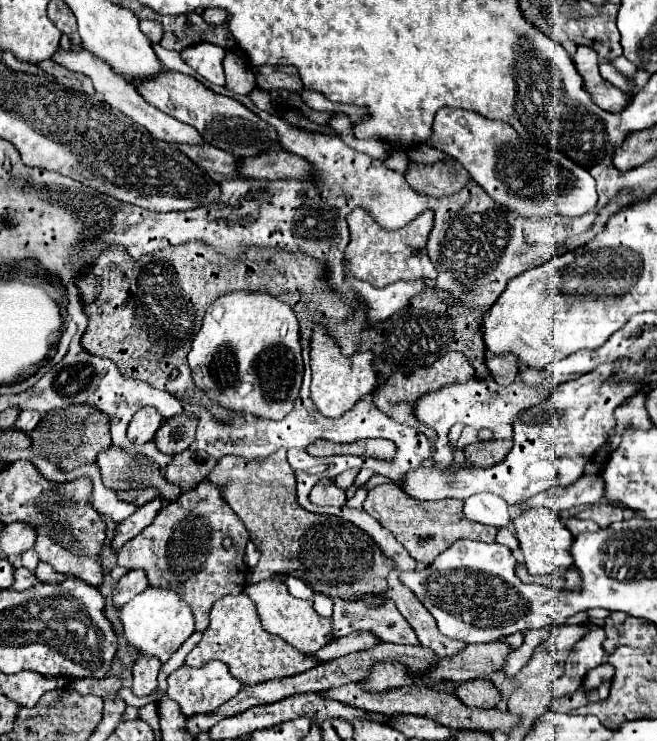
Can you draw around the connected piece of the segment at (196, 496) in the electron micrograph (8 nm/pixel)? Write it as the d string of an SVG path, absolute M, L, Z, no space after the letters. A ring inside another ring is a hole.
M202 481L196 489L182 493L178 501L164 505L142 533L120 549L118 565L126 569L142 569L150 587L172 589L178 593L194 613L196 631L202 633L208 627L212 605L226 595L242 593L246 587L246 543L248 531L242 519L222 499L216 485ZM226 537L232 539L230 549L222 547Z

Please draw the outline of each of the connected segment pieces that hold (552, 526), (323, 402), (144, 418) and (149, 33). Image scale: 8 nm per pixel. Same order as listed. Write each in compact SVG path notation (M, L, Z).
M526 507L524 513L518 519L514 519L514 527L516 539L524 553L524 565L530 575L550 575L550 573L564 575L574 565L574 557L570 555L570 543L574 541L574 535L566 529L566 525L554 511L544 507L536 509Z
M322 325L314 327L312 341L310 341L310 365L312 365L312 403L324 417L342 417L350 407L356 405L358 399L372 393L376 387L376 373L372 367L374 355L368 353L356 353L354 359L346 359L340 353L340 347L332 337L326 335Z
M152 407L140 409L128 425L128 439L134 441L134 445L144 445L154 439L160 425L162 425L162 417L156 413L156 409Z
M140 21L140 29L142 33L152 41L152 43L160 43L162 35L164 35L164 27L160 21Z

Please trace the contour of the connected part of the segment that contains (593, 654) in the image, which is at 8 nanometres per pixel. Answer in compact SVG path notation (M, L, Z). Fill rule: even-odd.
M592 621L582 623L582 627L586 627L586 635L570 651L570 655L566 659L564 675L554 681L556 697L578 691L586 671L590 671L592 667L602 665L606 661L606 651L602 647L604 637L606 637L604 629ZM578 679L580 679L580 683L578 683Z

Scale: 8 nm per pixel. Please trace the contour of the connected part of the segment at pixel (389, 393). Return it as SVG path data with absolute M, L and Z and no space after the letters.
M446 353L442 359L438 359L436 363L428 365L428 367L420 367L420 369L414 369L410 375L404 375L404 373L394 373L378 391L374 391L374 405L378 405L380 411L386 411L386 415L390 415L394 421L402 423L402 425L408 425L408 427L418 427L424 431L424 435L428 437L430 445L434 447L434 441L436 441L436 431L426 427L422 421L416 419L416 405L414 405L414 399L420 399L422 395L426 395L426 391L438 391L438 387L444 387L446 383L466 383L468 379L474 377L474 369L472 365L468 363L468 359L462 355L462 353Z

